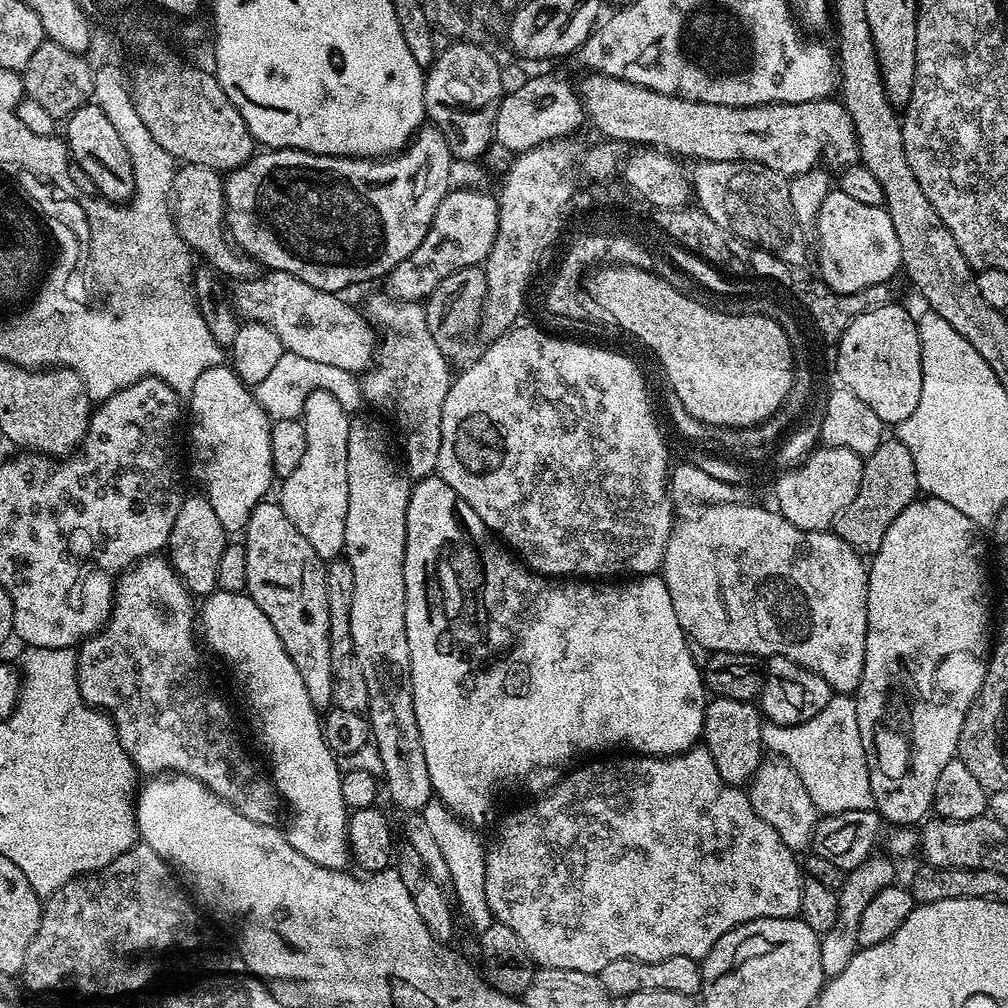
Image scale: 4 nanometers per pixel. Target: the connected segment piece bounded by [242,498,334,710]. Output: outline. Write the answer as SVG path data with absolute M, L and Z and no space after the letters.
M272 498L261 500L250 514L250 522L242 533L246 550L247 593L270 618L270 626L278 630L290 662L298 666L306 694L318 710L332 704L334 690L334 659L330 650L330 613L327 610L327 567L319 554L302 538L298 526L286 518L279 502Z

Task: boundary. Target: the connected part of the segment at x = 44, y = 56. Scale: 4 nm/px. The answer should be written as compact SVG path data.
M45 38L24 67L24 96L41 104L56 121L67 121L74 110L89 103L94 97L94 68L84 59L81 53L66 50L66 46L58 46L58 42Z

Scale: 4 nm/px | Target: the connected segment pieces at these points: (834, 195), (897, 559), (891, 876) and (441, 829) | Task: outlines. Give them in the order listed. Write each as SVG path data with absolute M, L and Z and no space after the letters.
M833 190L826 194L826 202L822 202L822 210L818 210L818 218L814 225L815 232L814 256L820 259L819 279L836 292L857 292L866 286L884 284L901 271L898 234L894 234L894 222L890 222L890 214L883 206L865 206L855 198L850 198L850 194Z
M928 496L927 498L917 498L912 501L910 506L906 506L906 510L902 510L902 514L898 514L898 518L894 518L894 522L890 522L890 526L886 529L886 538L882 538L882 546L870 560L868 570L868 593L866 594L866 622L868 629L866 630L866 662L862 670L862 682L856 687L854 699L856 701L856 709L858 710L858 730L862 734L862 742L864 748L868 751L868 773L870 774L870 790L872 791L872 802L875 811L879 812L885 821L889 820L892 826L916 826L921 823L933 811L932 799L934 798L934 782L938 782L938 773L944 769L946 762L950 762L957 755L956 747L958 746L958 738L962 730L962 722L966 718L966 714L970 710L972 703L976 701L977 694L982 690L982 682L986 678L986 670L988 669L988 658L990 655L990 645L994 640L994 612L988 609L988 584L984 581L984 548L980 545L980 536L978 526L970 518L966 518L966 514L962 514L955 506L949 506L948 503L942 502L938 498Z
M873 854L866 862L862 862L857 868L853 868L844 878L844 884L836 892L838 898L838 918L830 930L826 930L820 937L820 949L822 950L822 970L825 977L831 978L842 974L850 958L860 948L858 942L858 922L862 922L862 910L870 906L874 894L893 887L897 883L896 868L891 864L893 861L887 855Z
M435 798L428 801L422 814L446 858L446 867L449 868L452 879L450 892L459 915L460 912L464 915L464 920L473 928L473 933L485 932L494 921L486 902L486 848L485 845L480 845L480 840L476 837L477 829L473 825L465 824L441 800Z

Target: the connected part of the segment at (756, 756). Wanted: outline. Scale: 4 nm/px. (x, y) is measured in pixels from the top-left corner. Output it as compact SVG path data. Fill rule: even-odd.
M721 696L707 701L702 744L710 750L710 758L714 758L714 766L718 766L718 774L722 774L726 783L744 786L751 781L765 751L762 742L763 729L762 713L753 701Z

